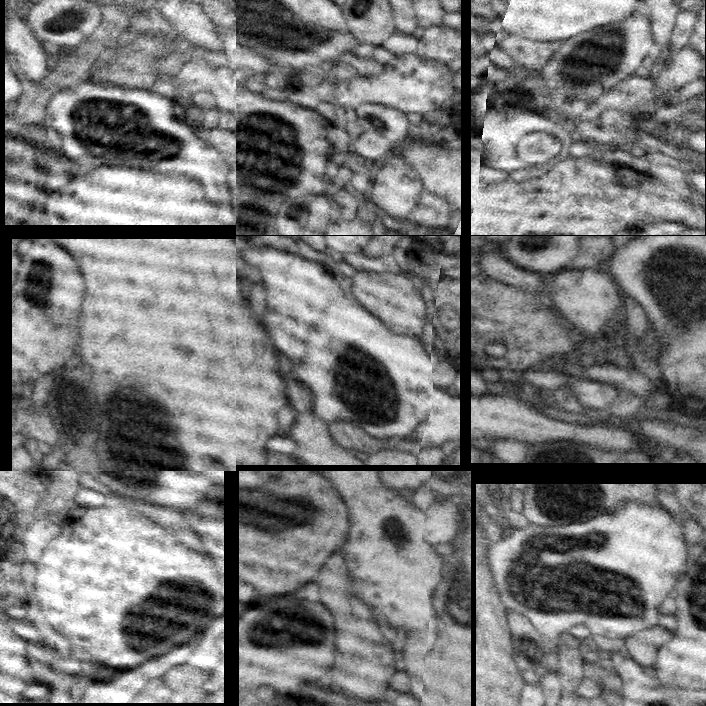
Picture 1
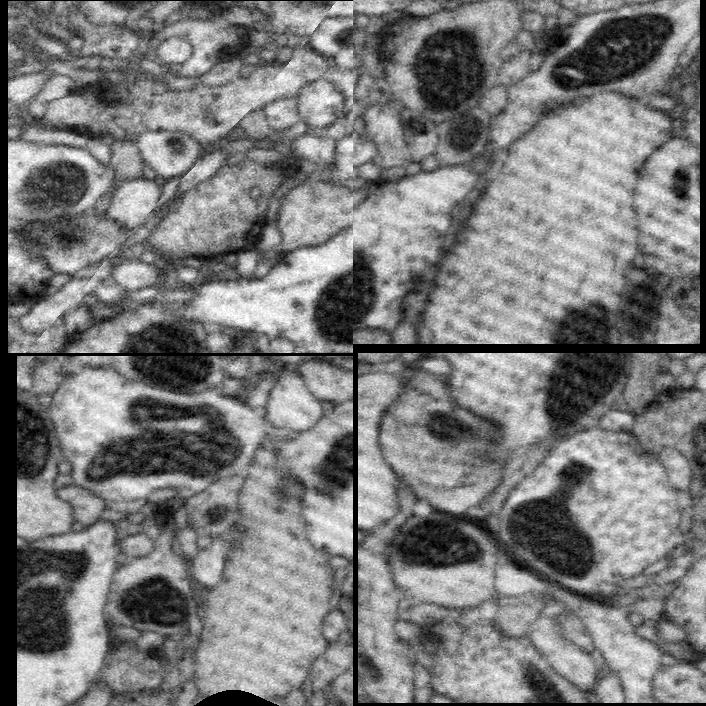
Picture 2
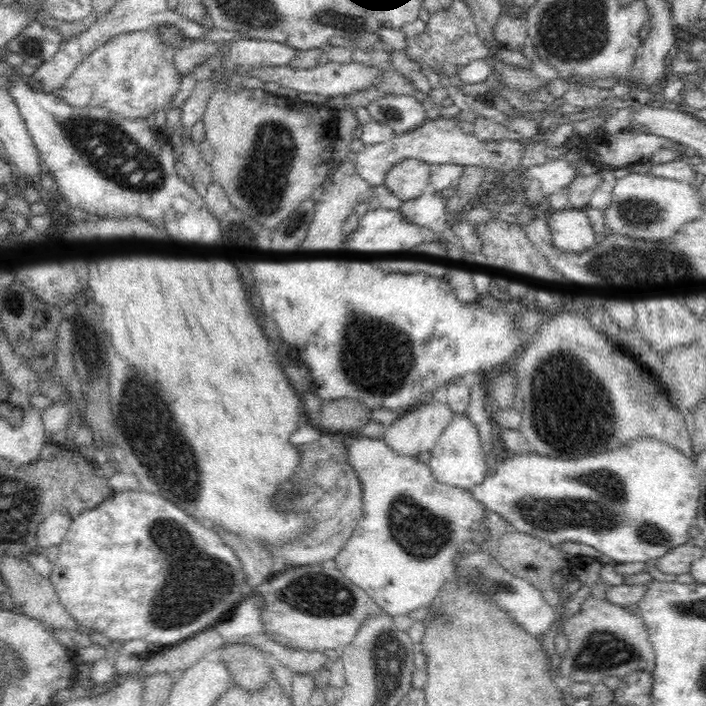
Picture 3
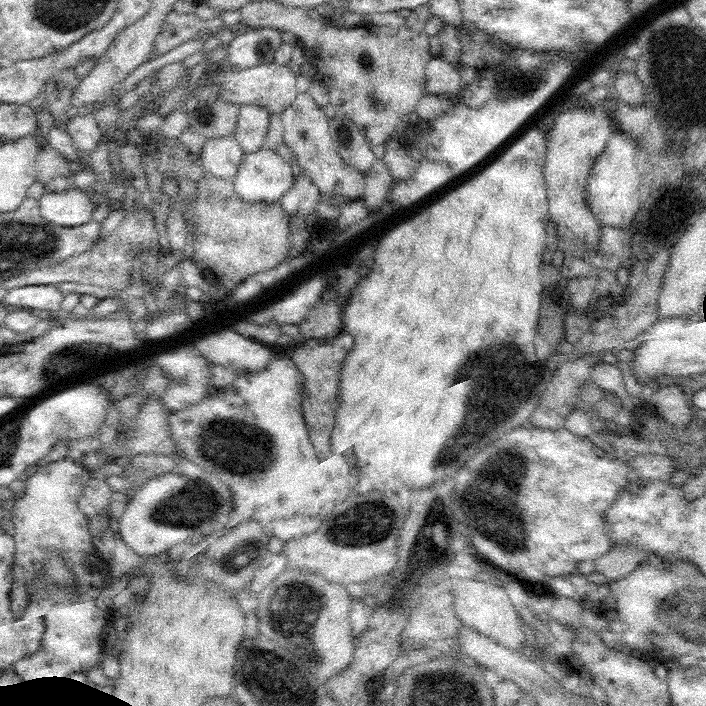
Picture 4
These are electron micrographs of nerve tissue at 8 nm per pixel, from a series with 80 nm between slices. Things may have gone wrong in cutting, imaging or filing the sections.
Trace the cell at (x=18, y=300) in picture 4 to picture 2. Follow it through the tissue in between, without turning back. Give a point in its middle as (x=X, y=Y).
(x=132, y=274)

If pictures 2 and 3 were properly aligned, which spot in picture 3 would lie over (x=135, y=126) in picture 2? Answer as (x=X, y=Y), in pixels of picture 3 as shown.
(x=567, y=163)

